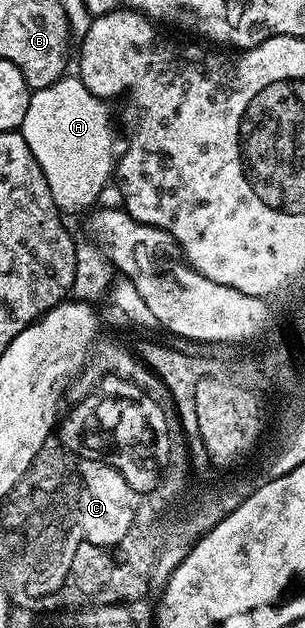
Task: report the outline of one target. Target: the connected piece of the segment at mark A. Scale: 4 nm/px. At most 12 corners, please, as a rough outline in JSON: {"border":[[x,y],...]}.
{"border":[[71,75],[30,94],[19,130],[64,214],[114,176],[108,107]]}

